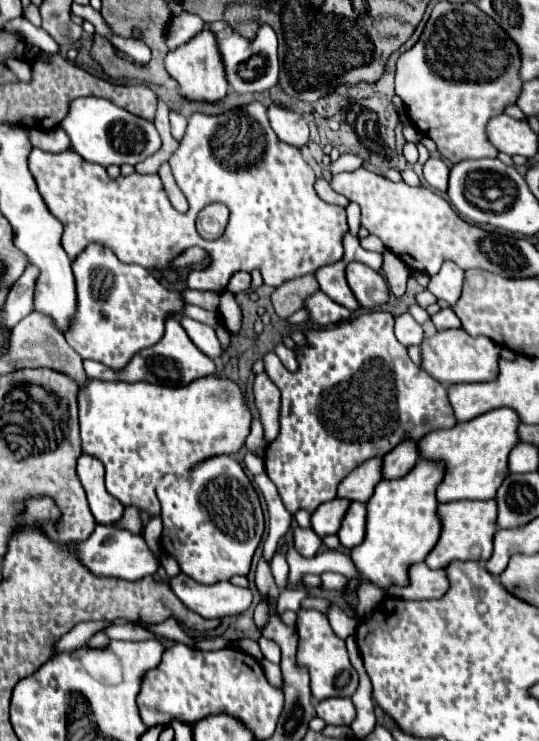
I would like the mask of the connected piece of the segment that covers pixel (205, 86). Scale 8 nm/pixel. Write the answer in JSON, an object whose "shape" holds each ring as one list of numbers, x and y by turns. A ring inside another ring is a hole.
{"shape":[[204,28,196,38,192,38,188,44,180,46,178,50,168,52,164,64,166,72,178,82,180,96,186,102,208,102,214,104,226,96,226,78,224,78,224,66,220,62,220,52,216,50,218,42,216,36]]}

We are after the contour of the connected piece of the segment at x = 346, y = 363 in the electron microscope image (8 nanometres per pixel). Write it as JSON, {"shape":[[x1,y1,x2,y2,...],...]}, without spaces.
{"shape":[[362,312,358,318,330,330,310,330,306,332,306,338,310,346,304,348,298,358,298,372,288,372,272,352,262,358,264,372,282,392,280,432,276,440,268,444,264,464,268,478,276,484,282,504,290,514,300,508,312,512,316,506,334,500,336,486,342,478,366,460,386,456,402,442,402,436,418,440,420,434,430,432,432,428,446,430,456,424,446,388,408,358,406,348,394,336,394,316,390,312]]}

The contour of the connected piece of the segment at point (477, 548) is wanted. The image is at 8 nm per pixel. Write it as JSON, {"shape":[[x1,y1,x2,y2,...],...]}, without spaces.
{"shape":[[460,500,438,506,438,518,442,524,440,540,432,554,426,558,430,568,444,568,452,562,486,562,492,556,492,538,496,532,496,502,494,500]]}

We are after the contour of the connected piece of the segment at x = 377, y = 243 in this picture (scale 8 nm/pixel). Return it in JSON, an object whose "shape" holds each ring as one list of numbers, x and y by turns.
{"shape":[[372,234,368,238,362,238,360,244,362,244,364,250,370,250,370,252,384,252,386,250,384,242,378,236,372,236]]}

